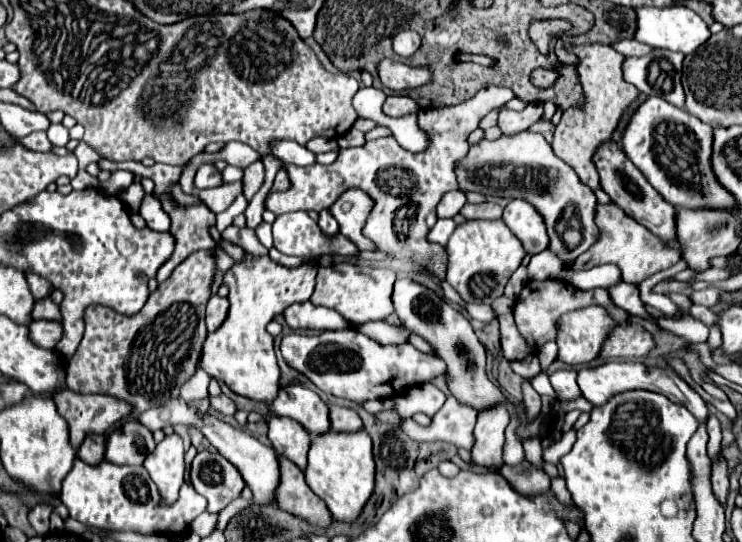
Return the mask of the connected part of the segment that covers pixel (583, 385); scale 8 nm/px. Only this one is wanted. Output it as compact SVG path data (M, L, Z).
M609 362L609 364L601 364L597 368L583 368L577 372L577 386L581 390L581 398L585 398L587 402L591 402L593 406L603 406L611 396L623 392L623 390L651 390L651 392L661 392L665 394L667 398L675 400L677 404L683 404L695 418L697 422L701 424L707 416L709 416L709 410L703 402L703 398L693 390L689 388L687 382L683 382L677 374L665 374L657 368L647 368L639 362Z

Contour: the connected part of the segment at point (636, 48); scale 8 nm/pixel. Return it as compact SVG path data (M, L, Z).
M623 40L623 42L617 42L613 48L615 48L617 52L621 52L623 56L647 56L647 54L653 52L651 46L641 44L641 42L637 42L637 40Z

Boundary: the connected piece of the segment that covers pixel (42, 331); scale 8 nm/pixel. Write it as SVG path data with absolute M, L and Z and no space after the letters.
M35 320L29 326L29 334L35 344L39 344L47 350L53 350L63 336L63 326L55 320Z

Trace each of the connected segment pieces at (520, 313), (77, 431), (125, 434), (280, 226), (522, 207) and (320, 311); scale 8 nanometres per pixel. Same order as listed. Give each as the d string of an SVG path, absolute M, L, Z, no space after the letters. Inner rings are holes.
M545 280L545 282L529 282L521 294L519 294L519 300L515 302L515 308L513 308L513 316L515 316L515 324L517 324L517 330L519 334L525 338L527 346L531 348L533 354L537 354L547 342L555 342L557 340L557 322L559 322L559 316L563 316L565 312L573 312L573 310L581 310L585 306L603 306L607 310L607 314L617 322L617 324L627 324L631 314L623 308L619 308L609 290L607 288L593 288L591 290L579 290L575 286L571 286L569 282L559 282L563 284L563 289L559 289L559 286L555 286L555 282L559 280ZM523 298L527 298L527 306L523 306Z
M63 390L59 398L53 398L59 414L69 424L69 440L75 450L87 434L105 434L117 420L127 418L127 402L115 402L115 398L71 394Z
M127 420L121 428L113 430L107 440L105 460L117 466L141 466L143 460L155 450L151 432L139 420Z
M307 212L277 216L273 222L273 240L281 254L293 254L299 258L321 258L323 254L357 254L357 246L353 242L347 242L347 238L341 234L323 234L319 224Z
M515 198L503 210L505 224L515 232L521 240L527 254L537 254L547 248L547 230L539 212L525 200Z
M311 302L293 304L285 310L287 326L297 328L317 328L317 330L351 330L351 322L339 316L339 312L315 306Z

